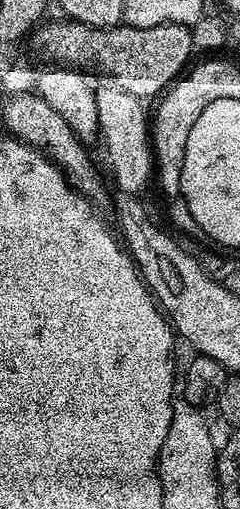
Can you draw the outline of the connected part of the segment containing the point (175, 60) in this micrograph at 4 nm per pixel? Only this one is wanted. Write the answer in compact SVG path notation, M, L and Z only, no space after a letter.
M74 21L63 22L67 23L43 23L38 28L39 51L47 61L72 69L100 67L107 74L104 76L120 83L141 101L151 98L154 100L160 93L166 92L188 66L187 58L193 55L191 29L183 23L166 23L153 25L149 29L137 29L126 25L102 28Z

